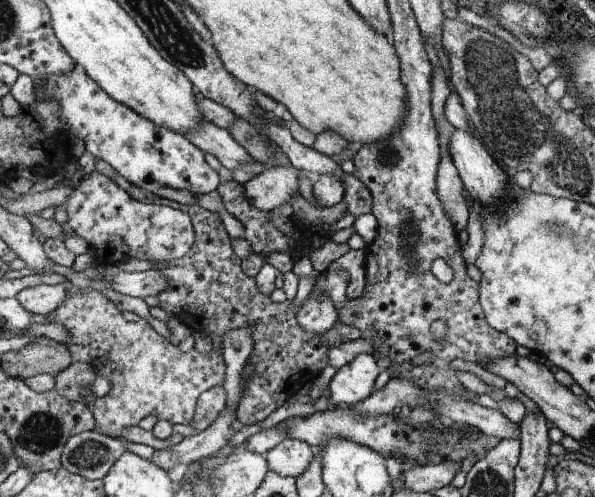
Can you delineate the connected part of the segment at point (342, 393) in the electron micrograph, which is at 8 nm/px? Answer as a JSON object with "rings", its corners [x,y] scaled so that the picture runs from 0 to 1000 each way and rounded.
{"rings":[[[624,712],[602,714],[590,730],[571,738],[551,773],[555,799],[550,821],[556,825],[561,819],[590,819],[590,815],[617,803],[629,789],[630,763],[639,748],[640,742],[634,736],[634,722]]]}

